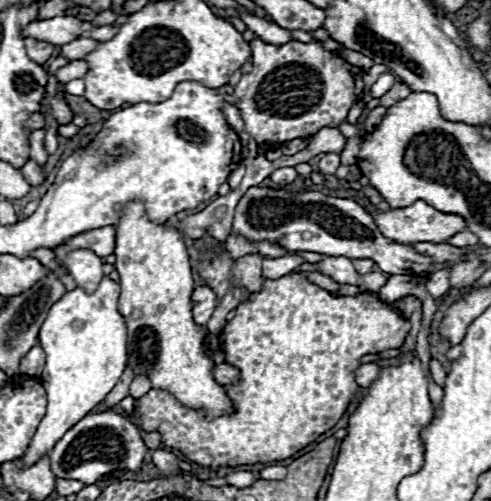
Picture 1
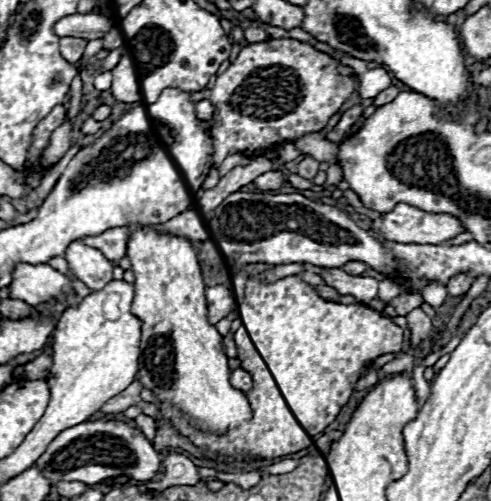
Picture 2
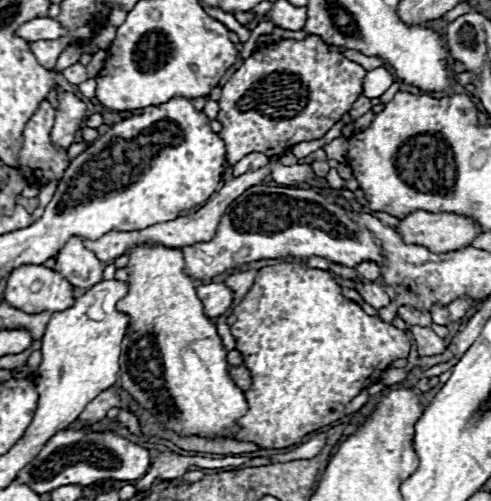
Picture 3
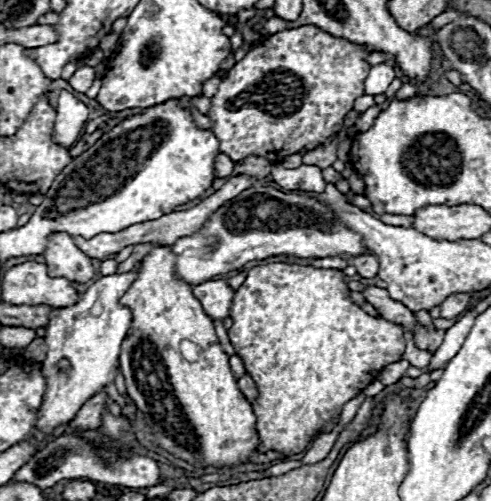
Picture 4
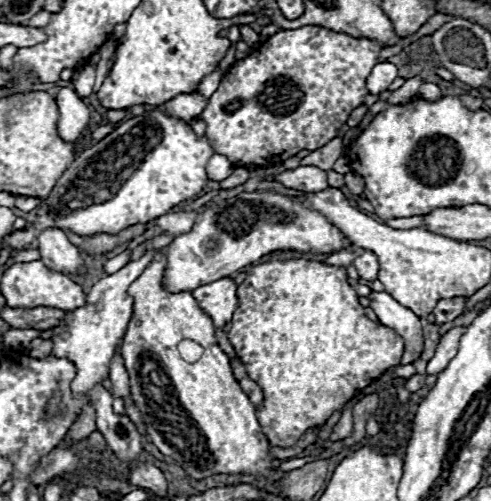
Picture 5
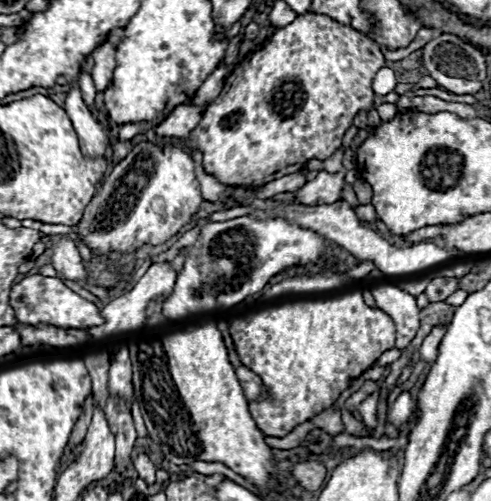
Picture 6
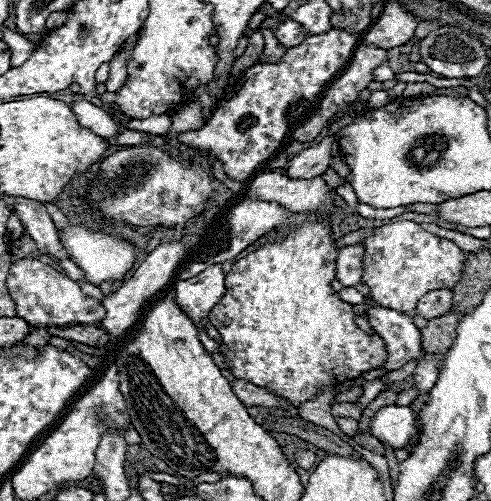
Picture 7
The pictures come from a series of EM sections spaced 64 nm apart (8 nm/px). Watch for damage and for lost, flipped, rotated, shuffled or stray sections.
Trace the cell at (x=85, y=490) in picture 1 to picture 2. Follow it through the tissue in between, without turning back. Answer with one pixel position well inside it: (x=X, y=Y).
(x=92, y=497)

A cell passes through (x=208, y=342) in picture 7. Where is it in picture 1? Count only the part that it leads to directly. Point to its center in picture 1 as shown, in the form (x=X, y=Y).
(x=204, y=303)

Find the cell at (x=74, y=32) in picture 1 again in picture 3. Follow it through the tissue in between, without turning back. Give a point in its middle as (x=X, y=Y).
(x=41, y=29)

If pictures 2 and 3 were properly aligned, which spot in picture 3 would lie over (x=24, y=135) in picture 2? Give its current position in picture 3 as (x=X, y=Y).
(x=22, y=136)

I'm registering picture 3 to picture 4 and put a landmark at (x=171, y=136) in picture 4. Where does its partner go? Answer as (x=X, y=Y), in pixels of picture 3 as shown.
(x=176, y=138)

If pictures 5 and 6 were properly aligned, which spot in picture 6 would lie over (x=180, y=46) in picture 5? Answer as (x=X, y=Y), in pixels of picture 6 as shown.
(x=182, y=51)

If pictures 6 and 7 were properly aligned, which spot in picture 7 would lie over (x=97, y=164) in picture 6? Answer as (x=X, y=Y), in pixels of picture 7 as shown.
(x=86, y=147)

